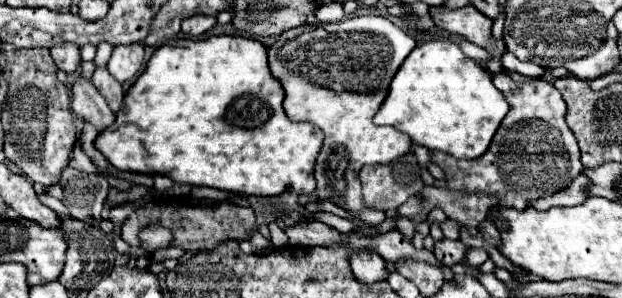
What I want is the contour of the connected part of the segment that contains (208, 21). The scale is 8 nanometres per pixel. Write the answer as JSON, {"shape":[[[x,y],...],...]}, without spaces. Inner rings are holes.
{"shape":[[[191,16],[191,18],[183,20],[181,30],[189,36],[201,36],[207,30],[211,30],[215,26],[215,22],[217,22],[215,16]]]}

